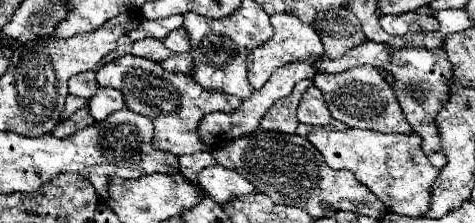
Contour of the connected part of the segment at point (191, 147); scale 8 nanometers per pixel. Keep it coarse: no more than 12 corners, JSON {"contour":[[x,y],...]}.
{"contour":[[131,54],[97,70],[127,108],[155,126],[153,146],[209,152],[201,118],[237,110],[237,96],[205,90]]}

